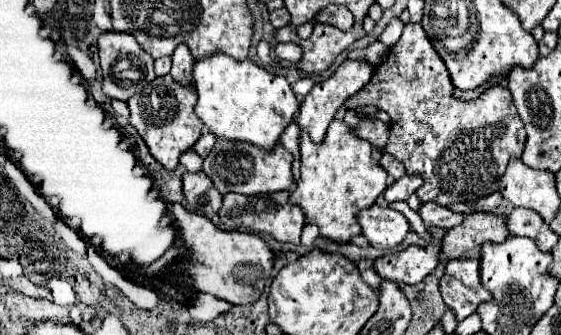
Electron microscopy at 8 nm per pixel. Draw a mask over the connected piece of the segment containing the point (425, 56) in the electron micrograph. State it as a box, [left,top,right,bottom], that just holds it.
[345,23,525,205]

